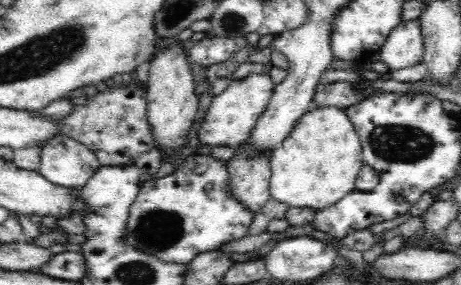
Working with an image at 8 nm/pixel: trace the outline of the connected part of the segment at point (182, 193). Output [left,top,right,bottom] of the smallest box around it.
[123,154,254,264]

